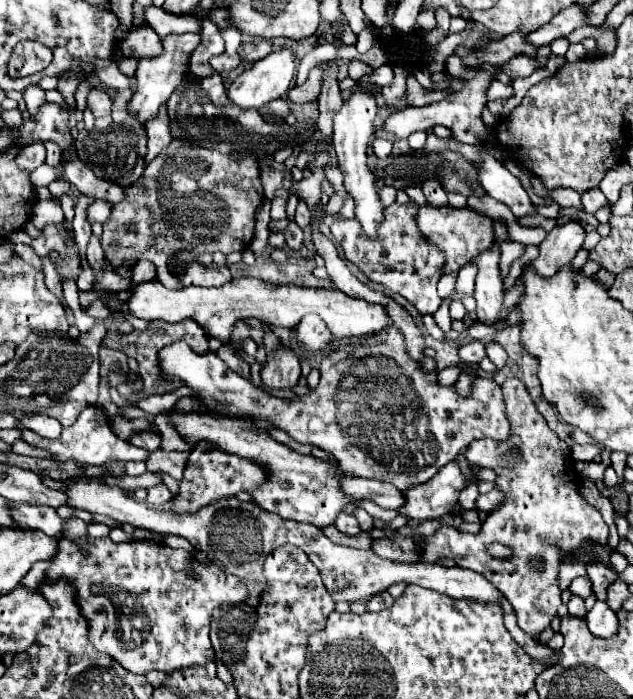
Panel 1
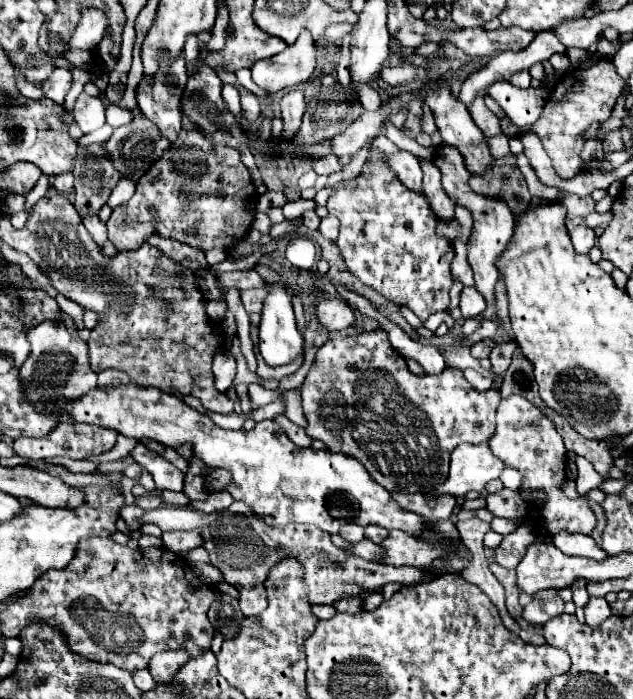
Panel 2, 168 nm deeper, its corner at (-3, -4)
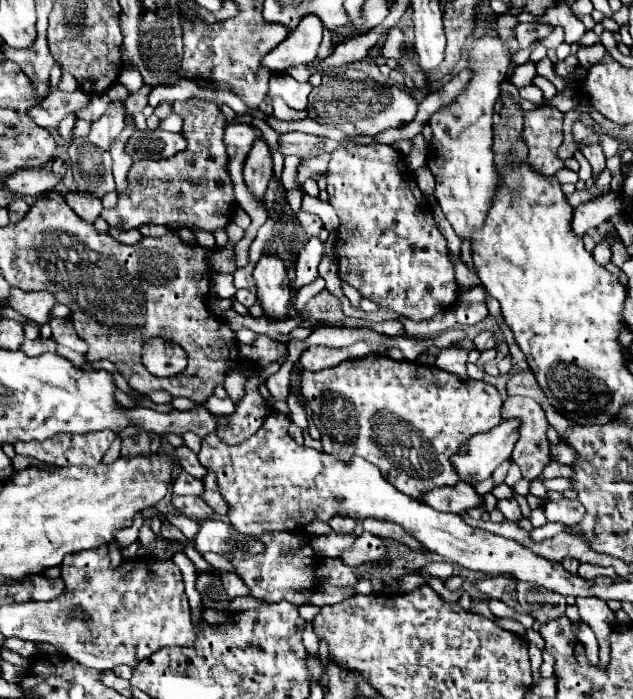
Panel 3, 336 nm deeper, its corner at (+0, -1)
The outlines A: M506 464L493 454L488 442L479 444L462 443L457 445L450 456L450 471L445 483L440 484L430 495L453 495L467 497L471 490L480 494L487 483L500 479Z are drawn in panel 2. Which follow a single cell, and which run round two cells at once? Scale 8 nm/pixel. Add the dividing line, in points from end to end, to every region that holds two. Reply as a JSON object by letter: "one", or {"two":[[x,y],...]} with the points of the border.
{"A":"one"}

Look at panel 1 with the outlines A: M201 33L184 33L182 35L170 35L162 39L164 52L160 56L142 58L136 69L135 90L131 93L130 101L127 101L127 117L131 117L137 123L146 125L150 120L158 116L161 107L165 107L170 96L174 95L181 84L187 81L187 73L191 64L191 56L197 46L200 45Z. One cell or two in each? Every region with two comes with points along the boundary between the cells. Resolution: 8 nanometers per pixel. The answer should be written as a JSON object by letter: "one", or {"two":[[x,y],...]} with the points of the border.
{"A":"one"}

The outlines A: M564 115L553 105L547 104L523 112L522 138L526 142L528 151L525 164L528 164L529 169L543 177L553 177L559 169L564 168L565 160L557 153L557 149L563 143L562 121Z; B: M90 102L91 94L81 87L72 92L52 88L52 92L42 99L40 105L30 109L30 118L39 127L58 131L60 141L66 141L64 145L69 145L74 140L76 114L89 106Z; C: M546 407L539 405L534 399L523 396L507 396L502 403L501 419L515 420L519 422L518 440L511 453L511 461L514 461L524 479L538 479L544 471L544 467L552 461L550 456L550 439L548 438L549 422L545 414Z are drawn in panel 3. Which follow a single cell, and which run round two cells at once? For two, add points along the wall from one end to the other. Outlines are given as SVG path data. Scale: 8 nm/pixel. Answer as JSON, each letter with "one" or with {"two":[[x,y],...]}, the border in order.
{"A":"one","B":{"two":[[75,115],[69,113],[57,125],[57,130]]},"C":"one"}

